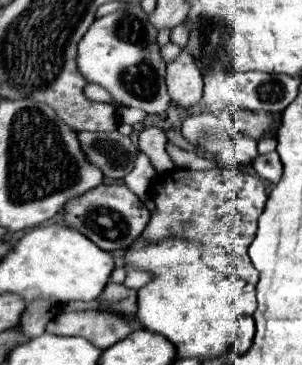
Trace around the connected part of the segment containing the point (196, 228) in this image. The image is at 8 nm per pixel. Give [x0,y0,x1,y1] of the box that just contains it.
[133,168,265,284]

